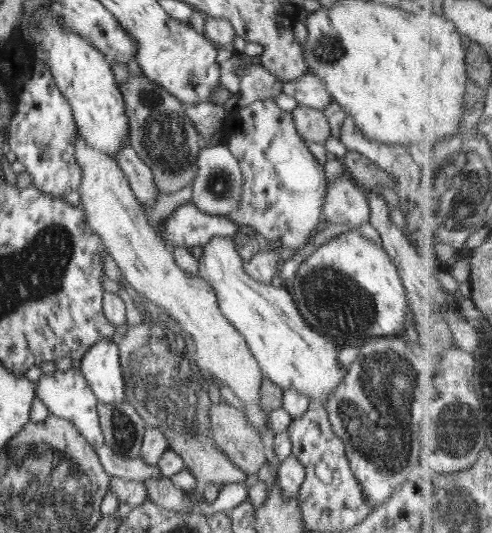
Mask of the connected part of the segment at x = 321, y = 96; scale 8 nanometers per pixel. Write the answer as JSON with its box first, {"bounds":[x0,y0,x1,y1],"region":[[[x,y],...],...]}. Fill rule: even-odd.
{"bounds":[283,74,333,111],"region":[[[312,74],[301,76],[299,79],[284,80],[283,93],[291,96],[301,107],[314,108],[324,111],[333,101],[325,89],[325,84]]]}

